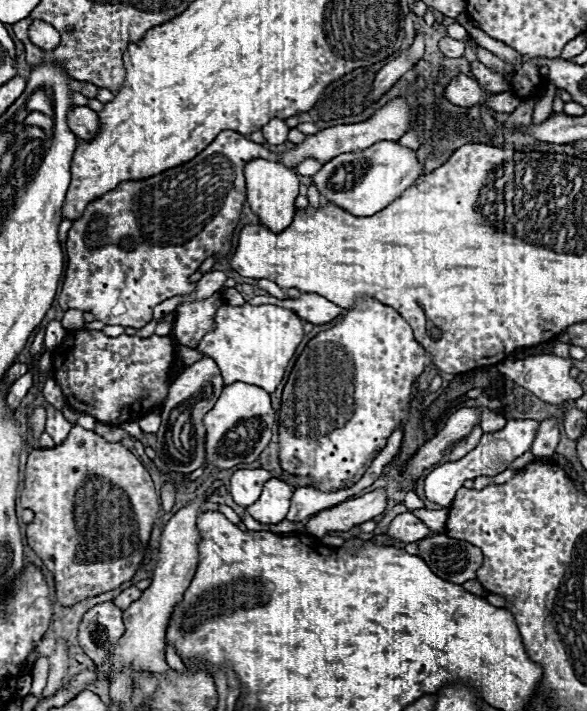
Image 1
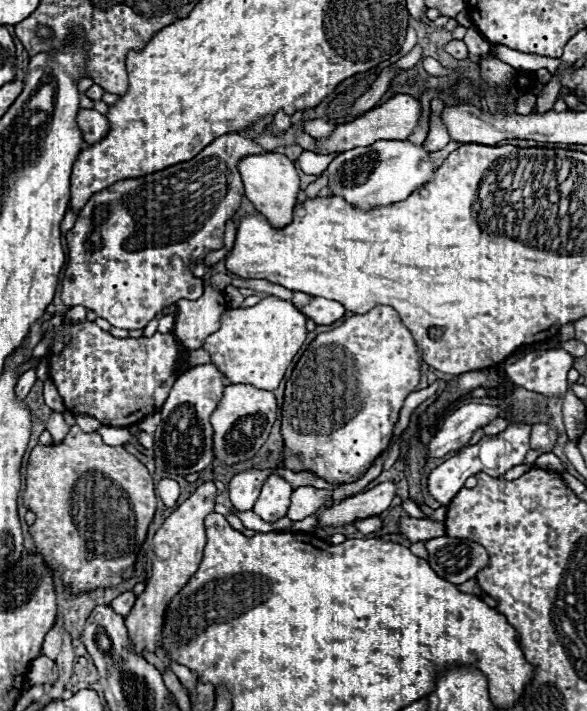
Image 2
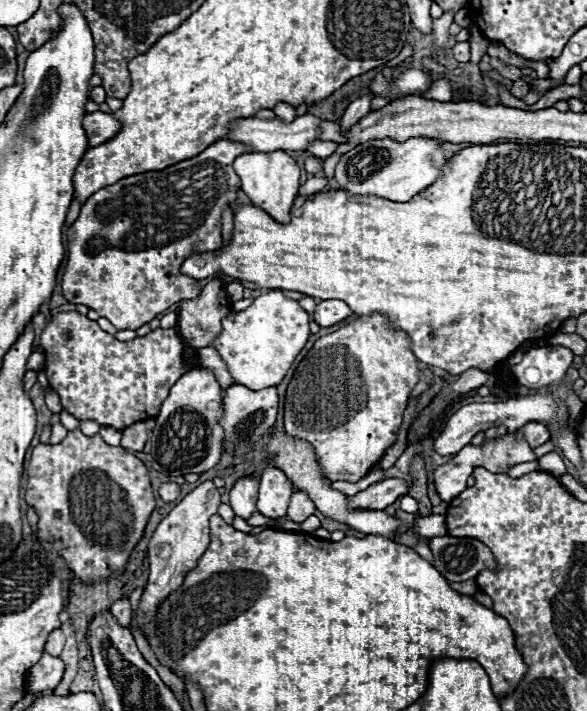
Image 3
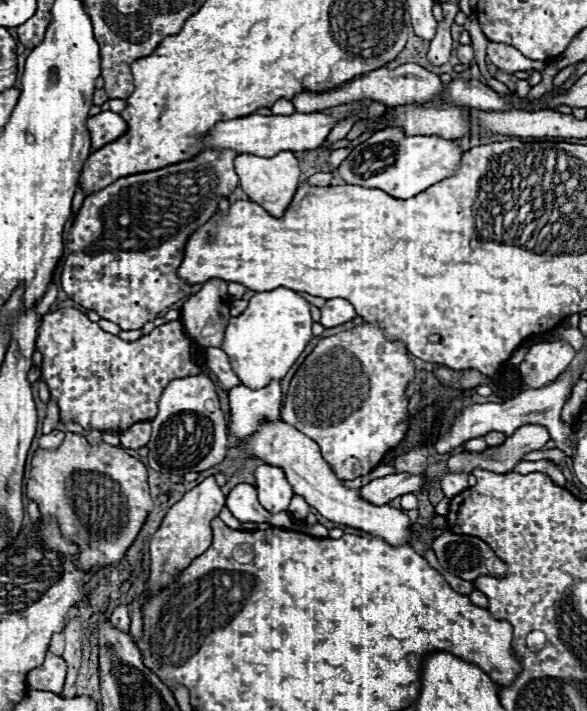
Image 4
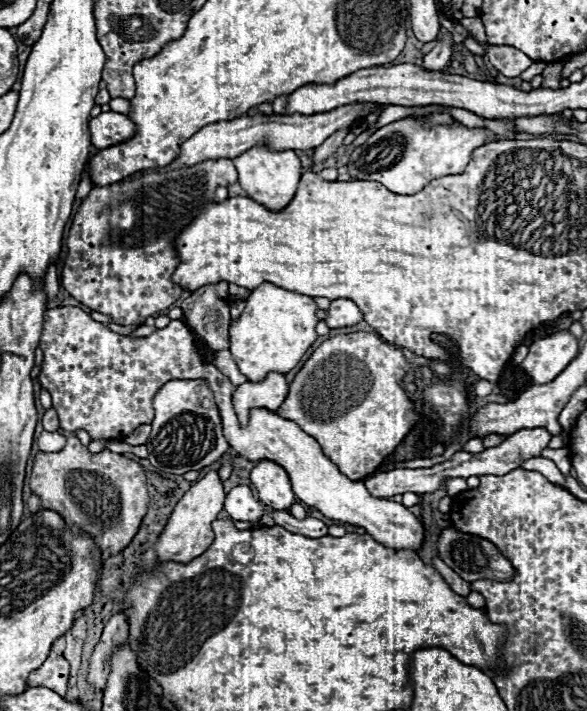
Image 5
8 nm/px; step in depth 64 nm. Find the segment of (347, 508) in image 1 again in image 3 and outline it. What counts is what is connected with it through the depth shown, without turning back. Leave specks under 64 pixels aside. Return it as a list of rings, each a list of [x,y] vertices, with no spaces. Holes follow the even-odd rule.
[[[386,478],[382,482],[370,484],[366,490],[354,494],[350,498],[352,508],[368,508],[368,510],[384,510],[396,498],[404,496],[410,490],[410,484],[404,478]]]

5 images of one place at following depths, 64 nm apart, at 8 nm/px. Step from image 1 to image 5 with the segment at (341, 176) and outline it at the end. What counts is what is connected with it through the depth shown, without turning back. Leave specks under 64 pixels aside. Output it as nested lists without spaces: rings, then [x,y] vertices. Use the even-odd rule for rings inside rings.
[[[402,118],[376,130],[362,146],[358,146],[348,162],[348,172],[354,180],[374,180],[396,194],[414,194],[420,186],[444,174],[460,174],[468,166],[472,152],[490,142],[486,126],[466,128],[460,122],[448,126],[424,126],[418,118]]]

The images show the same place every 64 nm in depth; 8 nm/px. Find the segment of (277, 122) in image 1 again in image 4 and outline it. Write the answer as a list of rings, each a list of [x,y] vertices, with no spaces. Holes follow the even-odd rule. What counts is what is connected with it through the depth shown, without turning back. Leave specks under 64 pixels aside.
[[[280,98],[280,100],[276,100],[276,102],[274,102],[274,106],[272,106],[272,114],[290,116],[290,114],[294,114],[294,106],[292,106],[292,102],[290,102],[290,100]]]

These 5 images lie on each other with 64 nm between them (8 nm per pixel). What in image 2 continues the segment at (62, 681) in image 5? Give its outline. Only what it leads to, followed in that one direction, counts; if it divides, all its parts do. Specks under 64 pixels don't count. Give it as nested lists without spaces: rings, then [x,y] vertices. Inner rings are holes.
[[[38,656],[32,664],[30,664],[30,670],[26,674],[30,686],[50,686],[56,682],[58,678],[58,666],[54,660],[46,658],[46,656]]]

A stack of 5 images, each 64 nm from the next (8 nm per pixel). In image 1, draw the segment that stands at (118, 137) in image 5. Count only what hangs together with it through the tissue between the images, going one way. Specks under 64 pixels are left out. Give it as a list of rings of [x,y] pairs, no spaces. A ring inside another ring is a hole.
[[[74,106],[68,114],[68,126],[80,140],[88,142],[96,138],[96,132],[100,132],[98,112],[90,110],[88,106]]]

